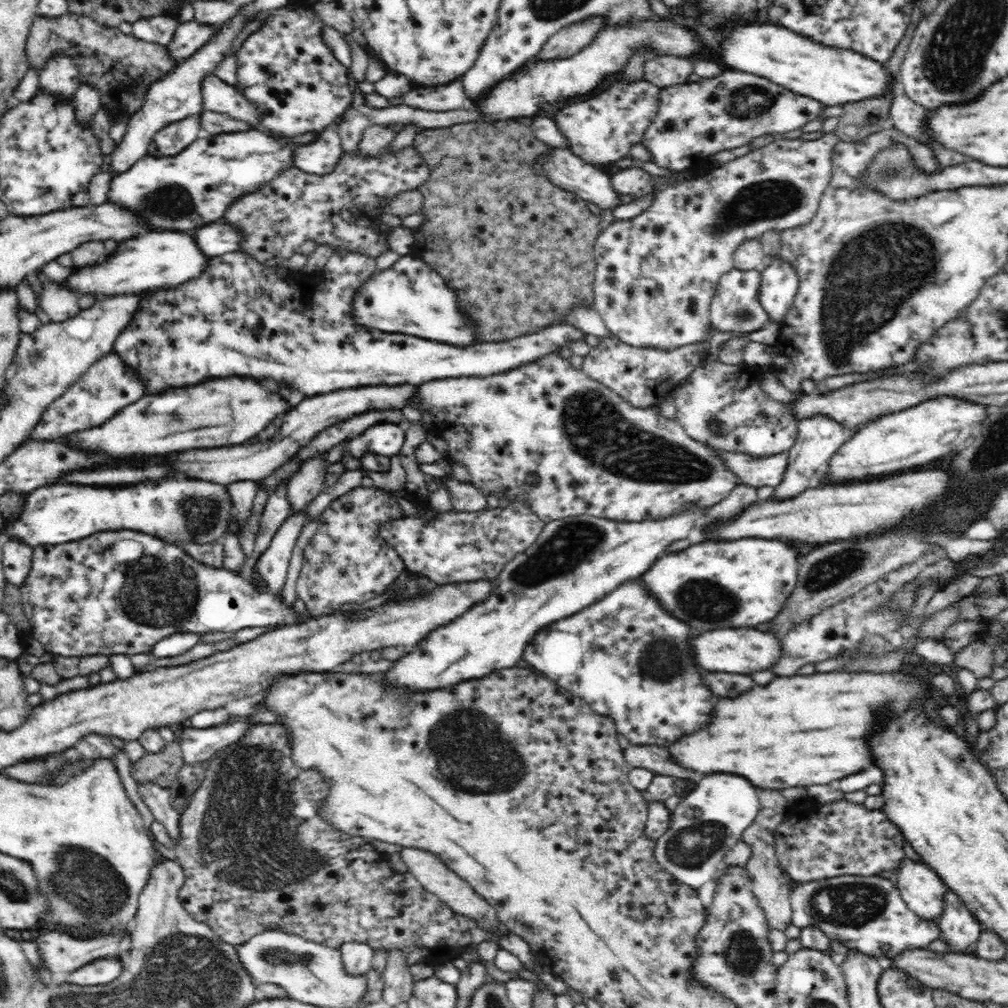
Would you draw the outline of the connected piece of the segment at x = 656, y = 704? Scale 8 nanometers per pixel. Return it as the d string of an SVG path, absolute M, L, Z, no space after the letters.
M633 579L617 586L616 590L583 608L580 613L562 618L540 630L524 648L522 660L528 662L534 672L580 697L594 712L610 717L615 722L617 732L633 745L666 748L678 740L678 736L700 730L712 716L712 694L702 684L704 679L699 673L696 659L692 660L694 655L690 640L695 633L684 622L664 610L641 580L636 582Z

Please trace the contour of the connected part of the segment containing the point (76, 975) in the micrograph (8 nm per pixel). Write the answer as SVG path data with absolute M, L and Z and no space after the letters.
M118 956L100 958L100 960L95 960L72 971L65 982L78 986L103 985L120 976L123 968Z

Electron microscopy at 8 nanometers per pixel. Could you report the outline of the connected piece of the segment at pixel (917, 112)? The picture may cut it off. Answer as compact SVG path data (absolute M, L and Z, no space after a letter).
M906 94L894 96L890 112L892 112L894 126L898 130L902 130L908 136L918 136L920 142L926 142L926 138L924 138L926 110L920 104L914 104Z

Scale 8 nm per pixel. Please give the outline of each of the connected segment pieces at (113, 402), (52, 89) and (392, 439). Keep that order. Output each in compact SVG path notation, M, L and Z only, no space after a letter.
M110 352L91 364L81 378L68 387L55 401L48 405L48 412L42 414L40 422L31 430L29 438L32 440L54 440L64 436L66 432L86 430L90 426L100 426L120 409L139 401L147 392L140 377L129 370L125 362L115 353Z
M62 51L50 57L38 72L39 89L44 89L56 97L72 99L81 83L72 55L66 55Z
M392 422L378 423L346 442L346 451L359 461L365 452L392 457L399 454L404 441L403 425Z

